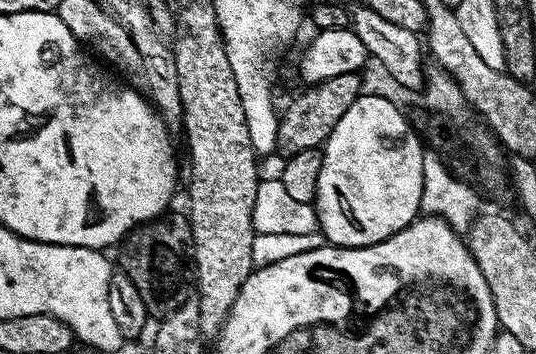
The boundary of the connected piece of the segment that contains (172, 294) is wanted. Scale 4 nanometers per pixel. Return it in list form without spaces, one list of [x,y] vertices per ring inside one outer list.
[[[171,214],[163,215],[161,218],[156,220],[147,220],[145,224],[139,224],[137,228],[132,229],[131,232],[126,233],[124,239],[121,241],[120,249],[122,253],[119,254],[118,260],[120,263],[120,271],[125,274],[128,279],[132,282],[132,286],[136,286],[136,290],[140,294],[140,298],[144,301],[147,313],[151,317],[163,318],[172,314],[177,308],[185,302],[187,297],[192,292],[192,253],[194,251],[194,239],[192,238],[192,230],[190,229],[190,221],[185,215],[182,216],[170,216]]]

